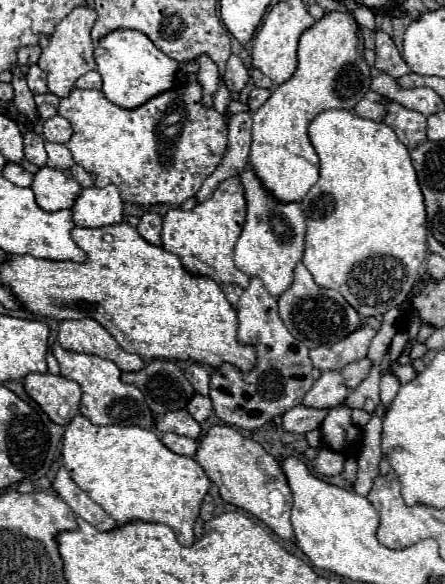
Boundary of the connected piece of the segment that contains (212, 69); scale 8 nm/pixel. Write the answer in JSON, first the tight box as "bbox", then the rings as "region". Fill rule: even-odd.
{"bbox":[196,57,218,107],"region":[[[198,57],[196,61],[200,63],[198,81],[204,87],[204,103],[208,107],[212,107],[212,93],[218,89],[218,69],[216,69],[216,63],[210,57]]]}

